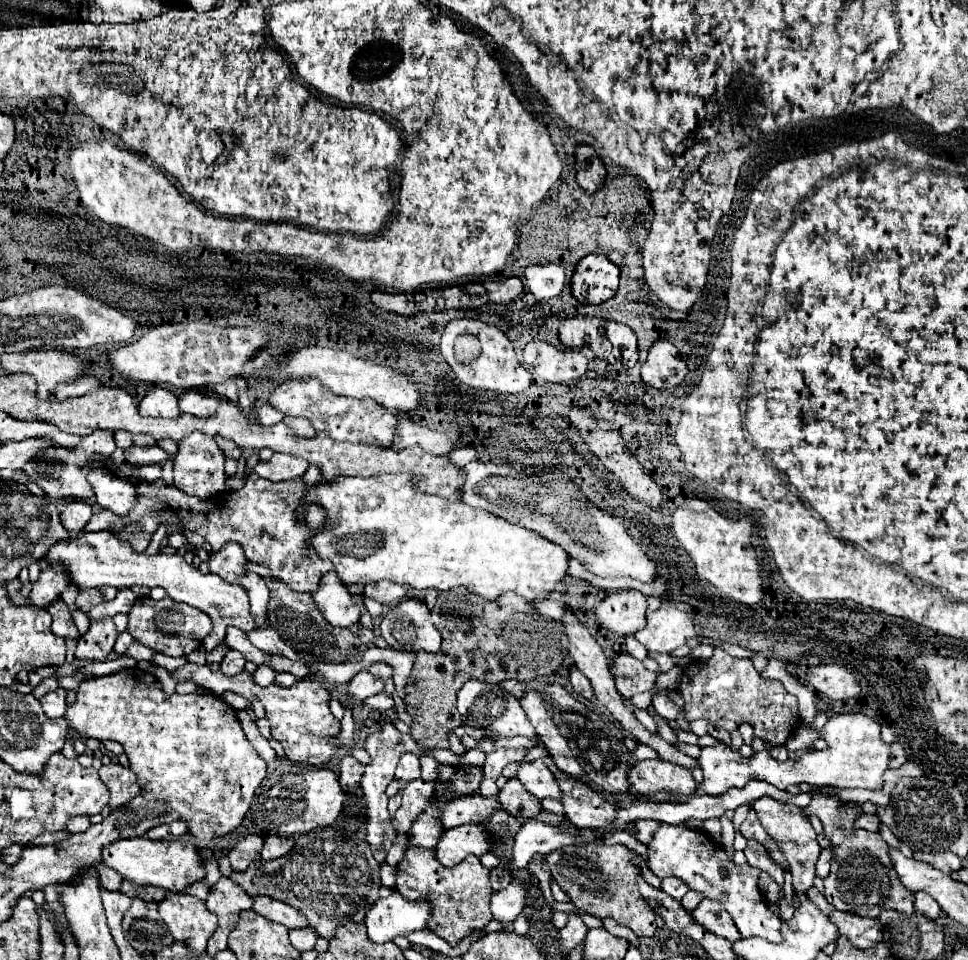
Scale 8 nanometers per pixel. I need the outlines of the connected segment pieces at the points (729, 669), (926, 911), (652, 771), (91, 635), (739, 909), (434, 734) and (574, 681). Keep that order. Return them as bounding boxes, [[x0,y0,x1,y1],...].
[[679,647,799,747],[915,891,941,919],[629,759,697,795],[75,619,117,661],[647,825,781,943],[401,589,569,751],[569,669,593,699]]

